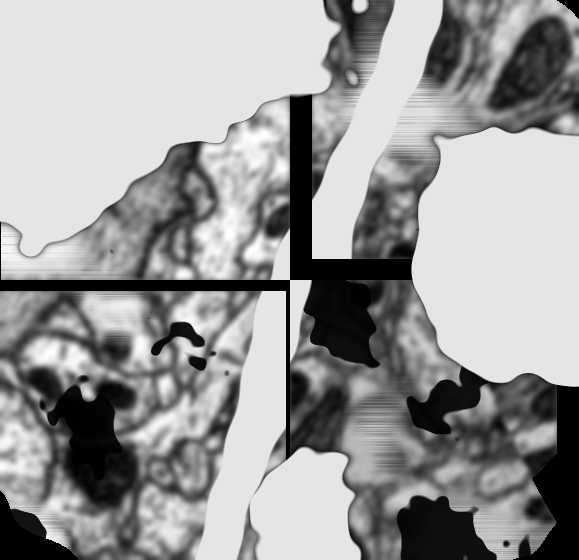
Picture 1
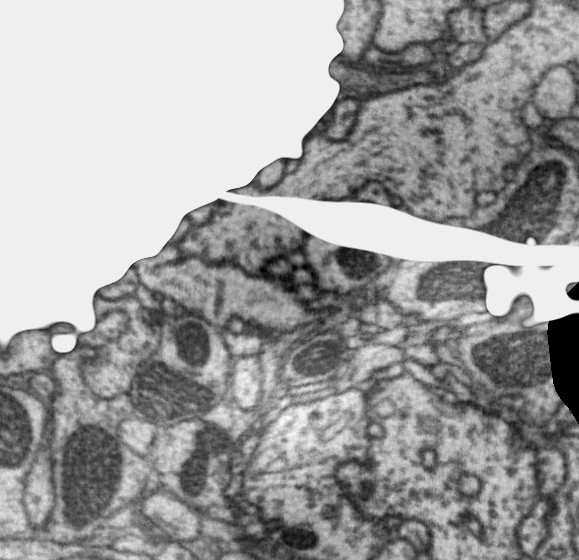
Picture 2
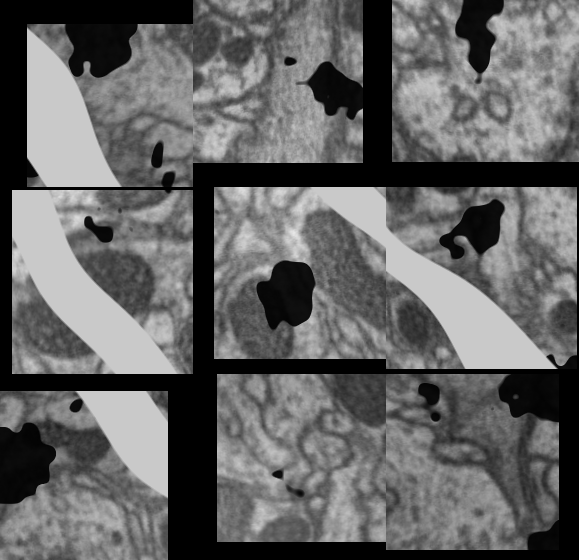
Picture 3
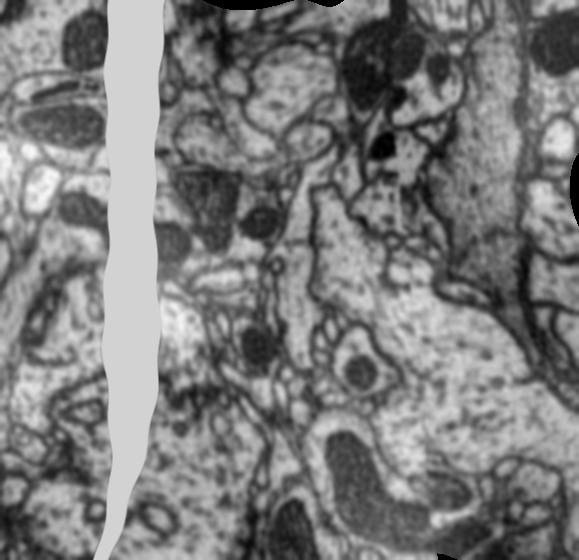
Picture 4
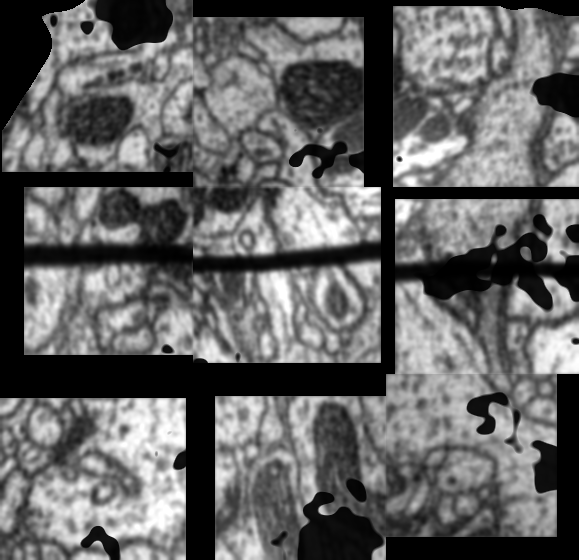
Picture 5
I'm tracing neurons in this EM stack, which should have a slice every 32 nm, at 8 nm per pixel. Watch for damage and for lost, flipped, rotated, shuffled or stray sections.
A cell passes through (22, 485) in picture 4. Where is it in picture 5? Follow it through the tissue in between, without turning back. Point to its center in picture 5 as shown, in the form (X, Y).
(16, 488)

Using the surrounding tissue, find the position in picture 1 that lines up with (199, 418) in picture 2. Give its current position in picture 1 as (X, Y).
(349, 414)

